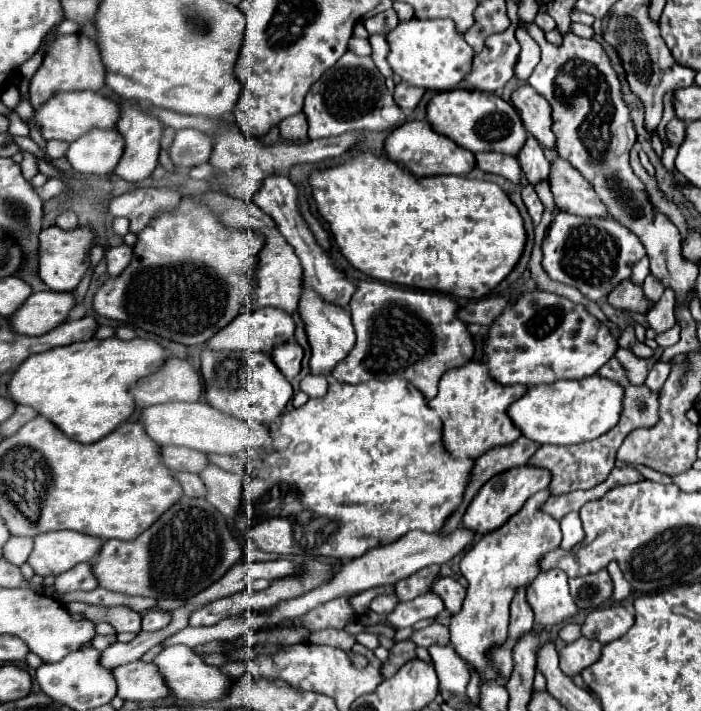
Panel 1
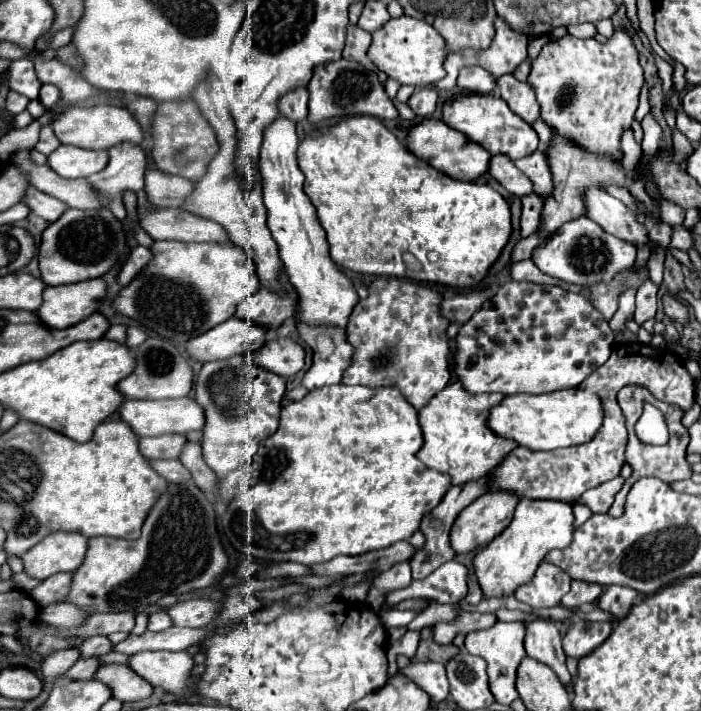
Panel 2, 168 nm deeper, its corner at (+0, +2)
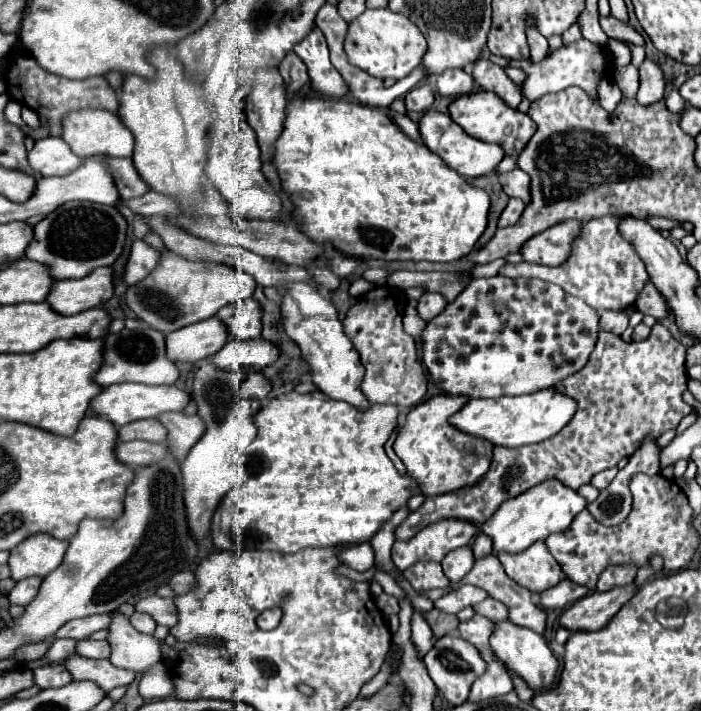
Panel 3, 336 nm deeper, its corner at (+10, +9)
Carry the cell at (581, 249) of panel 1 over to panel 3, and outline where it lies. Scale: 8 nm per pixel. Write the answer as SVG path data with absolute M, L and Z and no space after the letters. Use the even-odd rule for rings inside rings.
M568 220L558 222L556 226L550 226L542 234L532 236L532 240L524 242L520 254L526 262L542 264L542 266L560 266L564 264L564 258L572 254L572 242L580 236L582 230L580 220Z

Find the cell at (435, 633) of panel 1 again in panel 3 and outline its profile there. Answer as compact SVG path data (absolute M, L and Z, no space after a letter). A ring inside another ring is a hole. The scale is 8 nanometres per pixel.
M486 598L484 602L476 604L474 612L480 614L480 616L486 616L488 620L494 620L494 622L502 622L506 618L506 614L508 614L506 606L500 604L500 602L496 602L494 598Z

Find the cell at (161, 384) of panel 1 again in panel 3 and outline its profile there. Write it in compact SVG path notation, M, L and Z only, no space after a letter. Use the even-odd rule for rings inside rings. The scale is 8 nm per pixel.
M140 326L138 330L122 330L120 334L108 334L104 338L104 364L94 376L96 384L102 388L120 384L120 382L176 382L178 368L166 356L164 334L152 330L150 326Z

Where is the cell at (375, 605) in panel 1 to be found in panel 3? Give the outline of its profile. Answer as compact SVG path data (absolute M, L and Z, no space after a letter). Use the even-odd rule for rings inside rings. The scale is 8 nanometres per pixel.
M444 518L428 524L410 542L394 542L394 564L398 570L410 568L418 560L440 562L450 550L468 546L480 532L474 522L460 518Z

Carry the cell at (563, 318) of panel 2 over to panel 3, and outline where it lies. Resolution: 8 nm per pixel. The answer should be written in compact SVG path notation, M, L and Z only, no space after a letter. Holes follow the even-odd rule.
M476 278L460 296L450 302L442 314L428 322L422 334L422 362L434 382L448 394L464 394L468 398L522 396L576 374L592 354L600 332L600 316L580 298L564 294L560 286L540 282L536 278Z

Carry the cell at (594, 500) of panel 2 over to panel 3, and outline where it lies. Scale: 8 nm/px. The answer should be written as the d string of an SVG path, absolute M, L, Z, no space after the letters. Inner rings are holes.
M608 468L608 470L604 470L604 472L598 472L598 474L592 476L590 484L592 484L594 488L598 488L598 490L604 490L604 486L608 486L608 482L612 482L612 478L616 476L616 472L618 472L618 468Z

